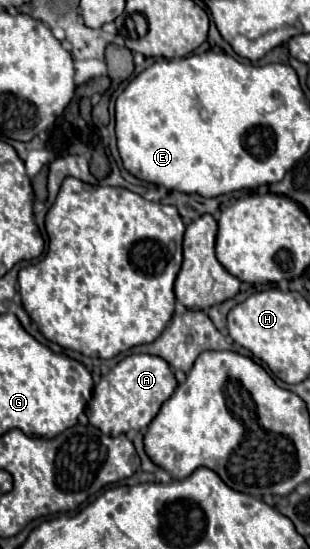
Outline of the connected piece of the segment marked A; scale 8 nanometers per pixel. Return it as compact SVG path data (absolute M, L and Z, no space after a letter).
M131 354L123 358L93 390L93 398L87 404L89 422L107 436L119 436L129 430L143 430L157 416L161 404L175 392L177 380L171 366L151 354Z

